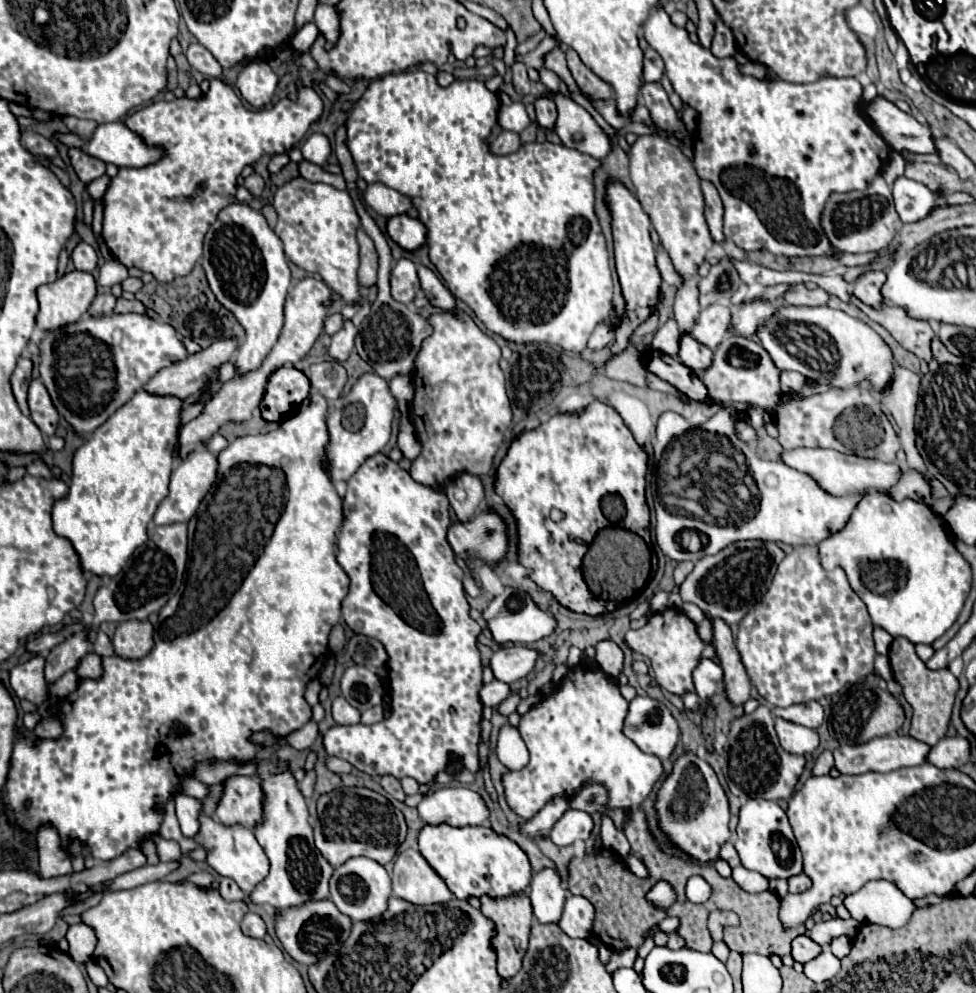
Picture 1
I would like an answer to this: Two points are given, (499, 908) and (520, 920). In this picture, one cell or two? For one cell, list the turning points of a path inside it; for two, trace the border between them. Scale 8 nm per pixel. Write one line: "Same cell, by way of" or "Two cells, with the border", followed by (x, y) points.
Same cell, by way of (511, 918)

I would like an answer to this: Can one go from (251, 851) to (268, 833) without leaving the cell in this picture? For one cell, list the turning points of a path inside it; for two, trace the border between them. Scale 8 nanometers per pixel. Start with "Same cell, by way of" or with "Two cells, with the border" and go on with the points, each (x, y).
Two cells, with the border (250, 894), (266, 879), (270, 872), (270, 860), (267, 858), (263, 847), (255, 838), (253, 830)

